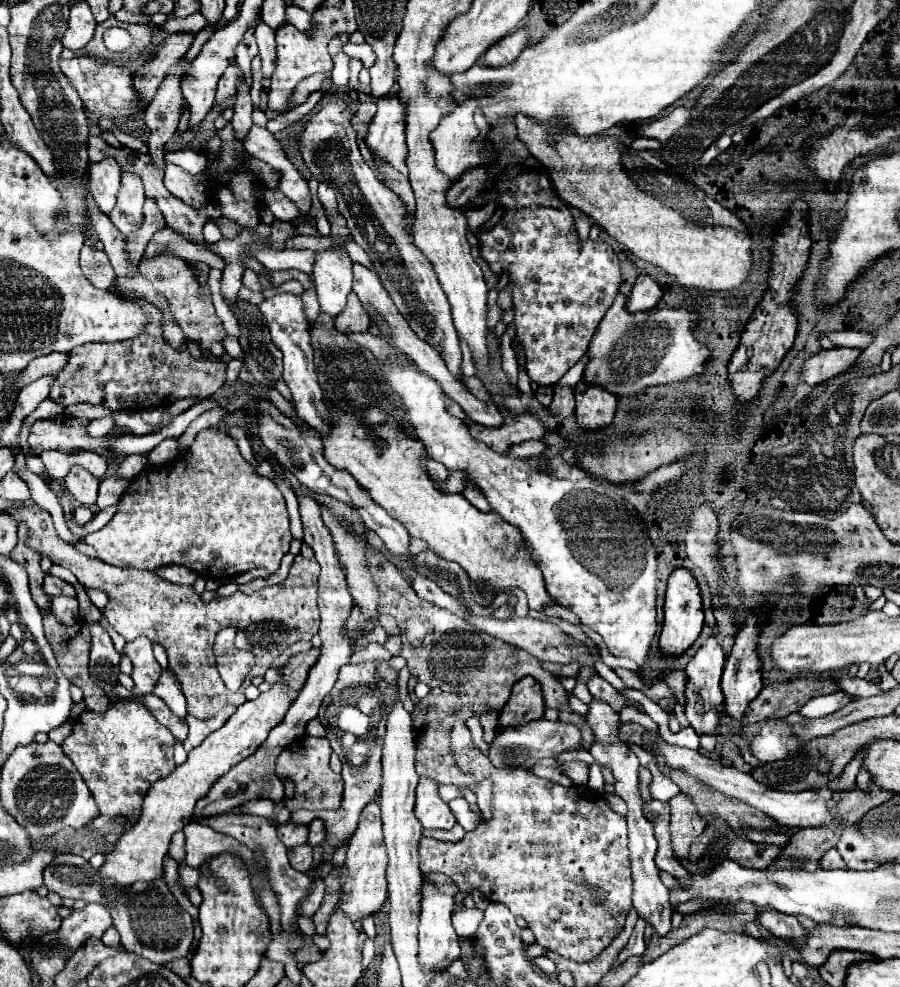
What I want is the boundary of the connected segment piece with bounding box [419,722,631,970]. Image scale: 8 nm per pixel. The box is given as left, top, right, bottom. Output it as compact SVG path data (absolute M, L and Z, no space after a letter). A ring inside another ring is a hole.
M455 724L453 730L451 730L451 744L453 744L453 754L455 754L455 760L461 764L461 768L469 768L469 772L473 772L473 776L477 776L477 780L481 778L489 778L493 780L495 784L495 792L493 792L493 816L491 820L487 822L481 822L473 832L467 832L463 840L459 842L439 842L435 838L421 838L421 844L419 844L419 864L421 864L421 870L425 872L423 874L423 900L421 900L421 922L419 922L419 960L421 960L421 966L425 970L445 970L447 964L451 960L455 960L461 950L459 950L459 936L455 934L453 926L451 926L451 912L453 912L453 896L445 894L439 890L439 886L435 882L431 882L429 878L429 872L443 872L447 876L451 876L459 890L461 892L471 892L471 890L479 890L483 896L487 896L491 902L501 902L505 904L515 916L523 916L527 926L533 930L535 934L535 940L537 944L569 958L569 960L575 960L575 962L589 962L591 958L595 958L603 948L607 948L611 944L611 940L621 932L623 924L625 924L625 916L627 912L631 910L631 860L629 860L629 848L627 848L627 822L625 822L625 816L613 812L607 802L603 800L603 796L595 794L593 790L585 788L585 786L561 786L557 782L551 782L551 780L545 780L545 778L537 778L533 776L531 772L527 770L497 770L489 760L487 756L483 756L471 742L471 734L469 734L469 728L465 724ZM551 908L557 908L561 912L561 918L559 920L551 920L549 918L549 910Z

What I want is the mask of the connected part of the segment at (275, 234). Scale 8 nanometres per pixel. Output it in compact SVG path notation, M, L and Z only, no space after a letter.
M275 220L271 224L271 228L273 228L273 232L271 232L269 238L273 242L273 248L277 248L277 250L281 250L283 248L283 242L295 234L291 222L279 222L279 220Z

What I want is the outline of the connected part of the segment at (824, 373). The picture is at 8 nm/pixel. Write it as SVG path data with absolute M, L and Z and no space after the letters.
M857 348L821 350L819 354L805 360L805 364L801 368L801 380L805 382L805 378L807 378L805 384L809 384L809 386L817 386L821 382L827 382L833 376L851 368L859 354L861 354L861 350L857 350Z

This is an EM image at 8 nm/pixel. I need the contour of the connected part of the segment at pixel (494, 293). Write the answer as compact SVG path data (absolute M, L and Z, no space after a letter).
M493 288L489 292L489 328L495 328L495 324L501 318L502 309L499 306L499 302L497 302L497 296L499 296L499 290Z

